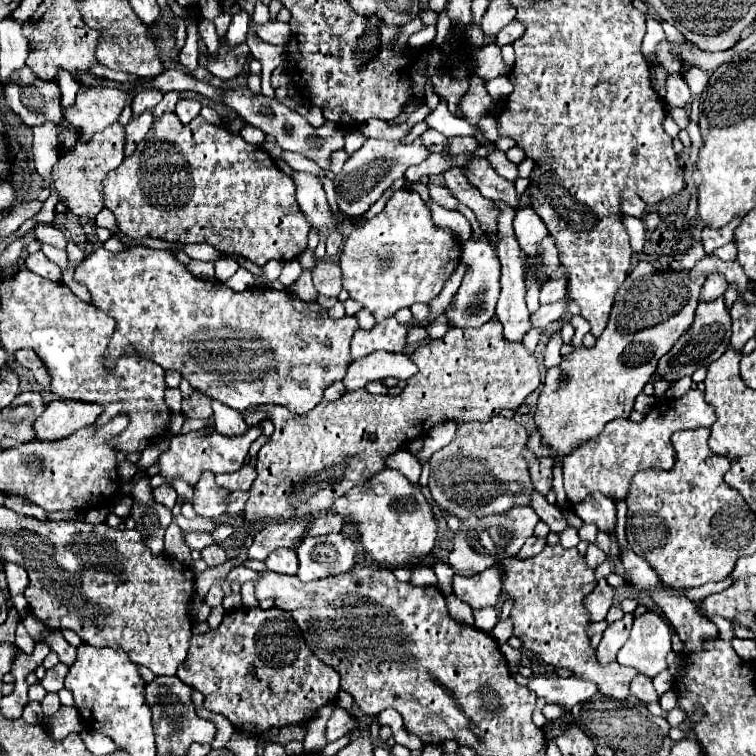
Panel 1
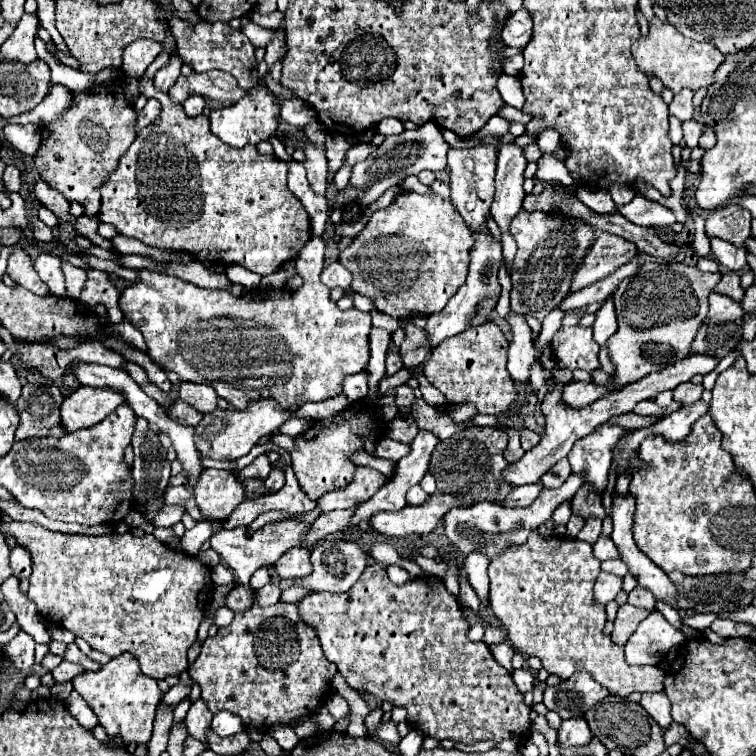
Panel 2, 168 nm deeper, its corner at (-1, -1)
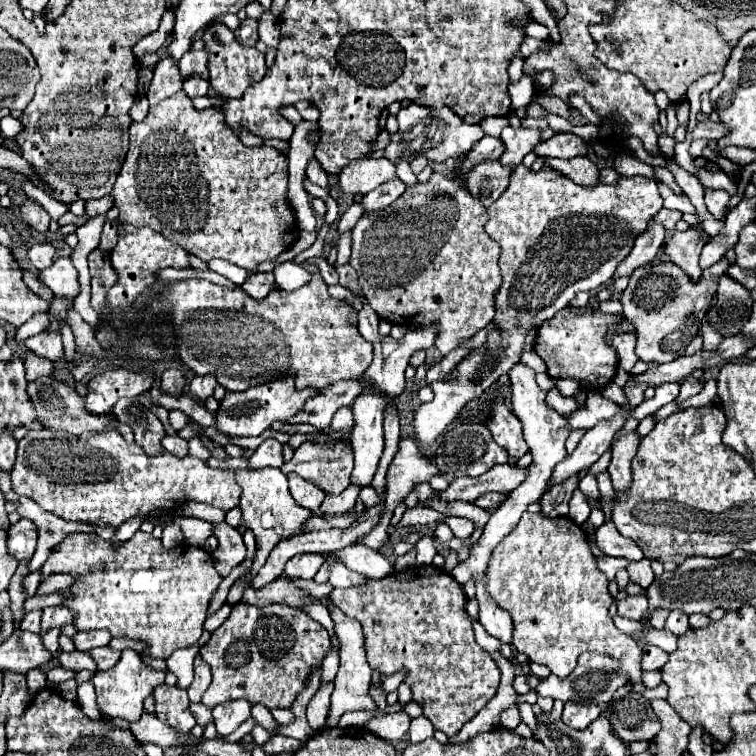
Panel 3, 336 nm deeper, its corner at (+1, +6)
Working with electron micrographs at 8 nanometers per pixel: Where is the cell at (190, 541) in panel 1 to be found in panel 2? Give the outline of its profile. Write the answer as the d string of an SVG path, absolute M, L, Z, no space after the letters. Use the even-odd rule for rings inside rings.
M274 522L266 524L264 528L248 534L246 526L238 526L234 530L222 530L210 538L212 550L216 550L228 564L228 568L236 574L236 582L242 586L248 586L252 574L258 568L264 568L268 564L276 564L276 560L286 554L290 548L300 546L300 542L306 538L310 530L310 524L304 522Z

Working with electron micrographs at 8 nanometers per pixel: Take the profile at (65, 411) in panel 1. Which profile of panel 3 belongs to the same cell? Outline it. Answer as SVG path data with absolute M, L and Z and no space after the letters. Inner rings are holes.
M110 369L86 383L84 405L90 413L110 413L118 399L136 397L150 389L154 375L150 371L128 371L128 369Z

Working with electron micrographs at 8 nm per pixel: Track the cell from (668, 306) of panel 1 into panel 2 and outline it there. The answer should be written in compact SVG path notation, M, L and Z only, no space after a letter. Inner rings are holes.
M678 262L642 264L636 276L624 278L612 294L618 314L618 332L608 340L610 358L616 364L614 384L610 388L586 382L568 382L564 386L564 402L572 408L596 402L604 392L632 384L654 370L664 370L692 354L692 342L700 324L708 314L708 294L720 282L722 274L706 274L696 266Z

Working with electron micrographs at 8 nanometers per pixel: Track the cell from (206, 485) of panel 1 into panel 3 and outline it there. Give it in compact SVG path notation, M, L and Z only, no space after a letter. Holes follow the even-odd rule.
M116 429L73 436L66 432L66 436L54 439L20 439L16 463L10 471L12 489L18 495L30 497L66 521L120 527L130 517L160 507L172 511L186 501L206 503L222 511L230 511L240 501L242 489L238 489L234 471L212 469L202 459L188 455L176 459L164 453L150 459L140 445L126 443Z

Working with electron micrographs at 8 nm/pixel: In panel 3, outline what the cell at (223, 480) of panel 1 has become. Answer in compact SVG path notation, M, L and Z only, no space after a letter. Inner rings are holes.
M266 439L258 445L258 449L248 459L250 469L264 469L264 467L280 467L282 465L282 443L276 439Z

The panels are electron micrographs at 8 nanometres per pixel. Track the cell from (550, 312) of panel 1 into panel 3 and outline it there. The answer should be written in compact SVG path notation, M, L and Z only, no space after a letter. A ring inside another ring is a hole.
M652 225L646 233L642 233L636 243L634 243L634 249L630 251L630 255L626 257L626 261L622 261L622 265L618 267L618 271L614 271L614 277L612 279L618 279L618 277L630 277L630 273L640 267L640 265L646 265L650 263L660 245L664 243L664 237L666 237L666 231L662 229L662 225Z

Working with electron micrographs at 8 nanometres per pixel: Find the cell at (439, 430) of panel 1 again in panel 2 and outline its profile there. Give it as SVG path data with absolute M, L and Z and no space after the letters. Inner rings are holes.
M412 486L412 488L408 490L408 504L410 504L410 506L418 506L418 504L422 504L424 500L428 500L428 494L426 494L420 486Z

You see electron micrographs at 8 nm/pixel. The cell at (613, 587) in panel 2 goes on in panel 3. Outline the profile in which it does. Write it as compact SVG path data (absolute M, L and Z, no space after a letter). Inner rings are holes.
M606 555L604 557L598 557L598 567L606 575L608 581L612 581L616 577L616 573L620 569L624 569L626 565L628 565L628 561L622 559L622 557L606 557Z

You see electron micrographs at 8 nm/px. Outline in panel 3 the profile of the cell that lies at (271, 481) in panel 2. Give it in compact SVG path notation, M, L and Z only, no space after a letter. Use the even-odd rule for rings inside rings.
M302 443L294 457L280 467L282 473L298 473L302 479L314 483L328 495L338 495L350 485L352 473L352 449L350 445L336 445L332 449Z

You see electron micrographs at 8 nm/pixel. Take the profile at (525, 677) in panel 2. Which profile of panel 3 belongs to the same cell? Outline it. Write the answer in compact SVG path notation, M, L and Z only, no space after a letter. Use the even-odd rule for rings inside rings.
M518 703L518 709L520 709L520 717L522 717L522 721L530 727L530 731L534 733L534 729L536 729L536 717L534 717L534 711L532 711L532 705L530 703Z

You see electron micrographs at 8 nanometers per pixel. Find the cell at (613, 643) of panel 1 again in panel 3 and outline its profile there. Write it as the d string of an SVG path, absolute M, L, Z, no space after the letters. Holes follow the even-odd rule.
M630 595L624 601L618 601L618 615L628 619L644 619L648 613L648 603L644 595Z

